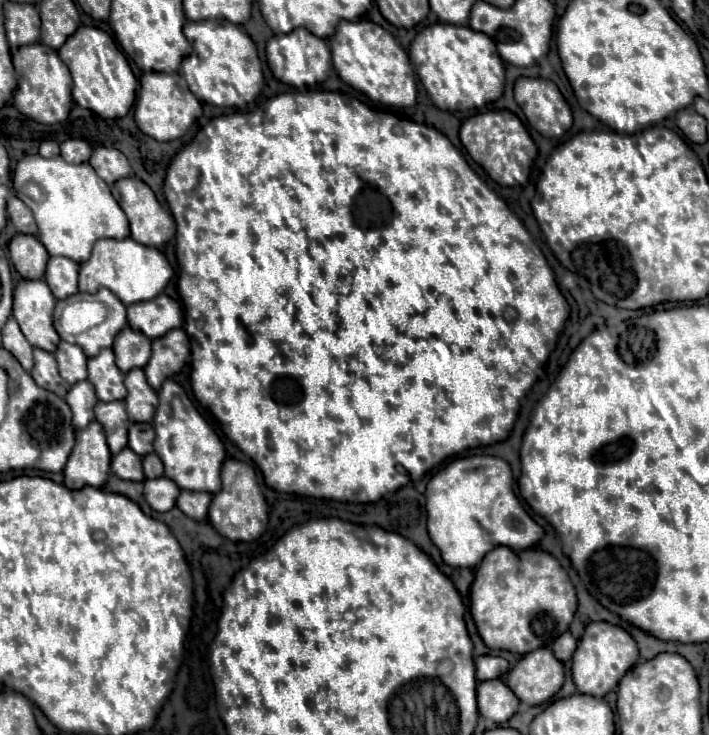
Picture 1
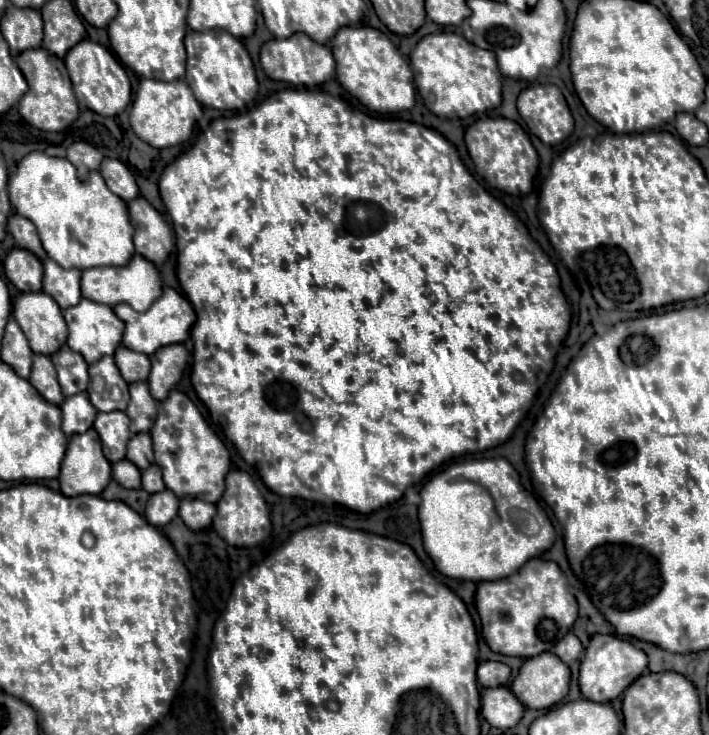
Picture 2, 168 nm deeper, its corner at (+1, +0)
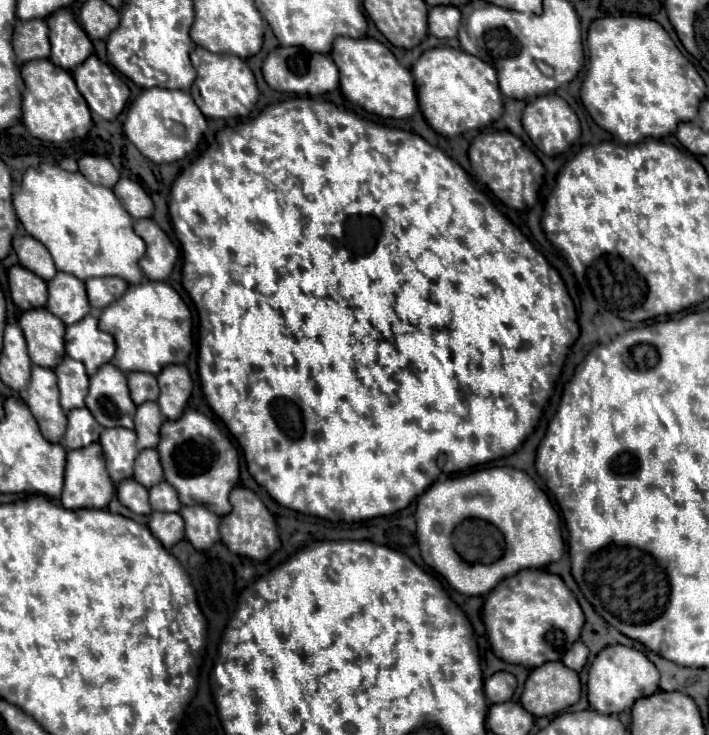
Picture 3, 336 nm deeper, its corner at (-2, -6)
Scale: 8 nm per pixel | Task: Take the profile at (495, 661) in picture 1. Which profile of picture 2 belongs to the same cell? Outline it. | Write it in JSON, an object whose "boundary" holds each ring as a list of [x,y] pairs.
{"boundary":[[[481,662],[477,668],[477,678],[481,688],[505,686],[511,676],[511,668],[501,662]]]}

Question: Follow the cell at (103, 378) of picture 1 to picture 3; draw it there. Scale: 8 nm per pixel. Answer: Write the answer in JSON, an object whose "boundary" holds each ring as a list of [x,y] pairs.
{"boundary":[[[110,362],[104,364],[94,376],[90,376],[86,408],[106,428],[134,428],[132,418],[136,404],[128,394],[126,374],[122,370],[116,370],[116,366]]]}

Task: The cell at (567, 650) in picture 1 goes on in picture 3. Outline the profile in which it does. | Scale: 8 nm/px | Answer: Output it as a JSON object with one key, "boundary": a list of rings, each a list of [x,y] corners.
{"boundary":[[[576,640],[576,642],[572,644],[572,650],[568,650],[568,654],[564,654],[562,662],[564,662],[570,670],[580,672],[580,670],[584,668],[584,664],[586,664],[586,658],[588,658],[588,648],[586,648],[580,640]]]}

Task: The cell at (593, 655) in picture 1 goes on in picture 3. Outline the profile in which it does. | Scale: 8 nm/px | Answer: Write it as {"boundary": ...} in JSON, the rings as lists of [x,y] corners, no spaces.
{"boundary":[[[614,644],[606,646],[594,658],[588,670],[588,702],[600,714],[618,714],[630,708],[638,698],[650,696],[658,690],[658,670],[640,650]]]}

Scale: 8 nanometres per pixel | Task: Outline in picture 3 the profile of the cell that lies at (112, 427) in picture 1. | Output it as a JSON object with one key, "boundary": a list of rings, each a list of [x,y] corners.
{"boundary":[[[112,428],[104,430],[100,434],[100,444],[106,456],[108,474],[114,484],[126,480],[132,476],[134,458],[138,456],[136,448],[136,432],[124,430],[124,428]]]}

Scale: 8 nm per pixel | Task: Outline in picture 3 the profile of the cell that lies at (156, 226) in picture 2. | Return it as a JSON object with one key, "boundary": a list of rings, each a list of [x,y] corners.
{"boundary":[[[152,218],[134,222],[134,232],[146,242],[146,254],[140,258],[142,272],[150,280],[166,280],[178,258],[178,248]]]}

